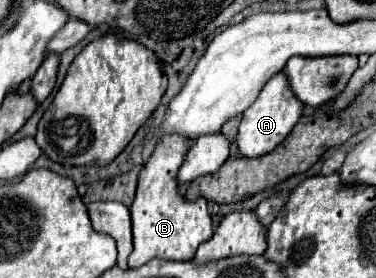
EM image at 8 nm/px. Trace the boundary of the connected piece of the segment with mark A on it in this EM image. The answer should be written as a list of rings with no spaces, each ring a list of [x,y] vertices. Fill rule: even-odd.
[[[280,72],[278,76],[270,78],[268,84],[262,88],[260,96],[256,98],[256,102],[252,106],[248,106],[246,112],[242,114],[242,122],[240,122],[238,136],[236,136],[240,154],[248,156],[248,158],[256,158],[256,156],[262,156],[262,154],[268,154],[270,150],[274,150],[296,126],[296,122],[302,116],[302,110],[304,110],[304,104],[298,102],[298,98],[294,98],[294,92],[290,90],[290,82],[288,82],[286,74]]]

